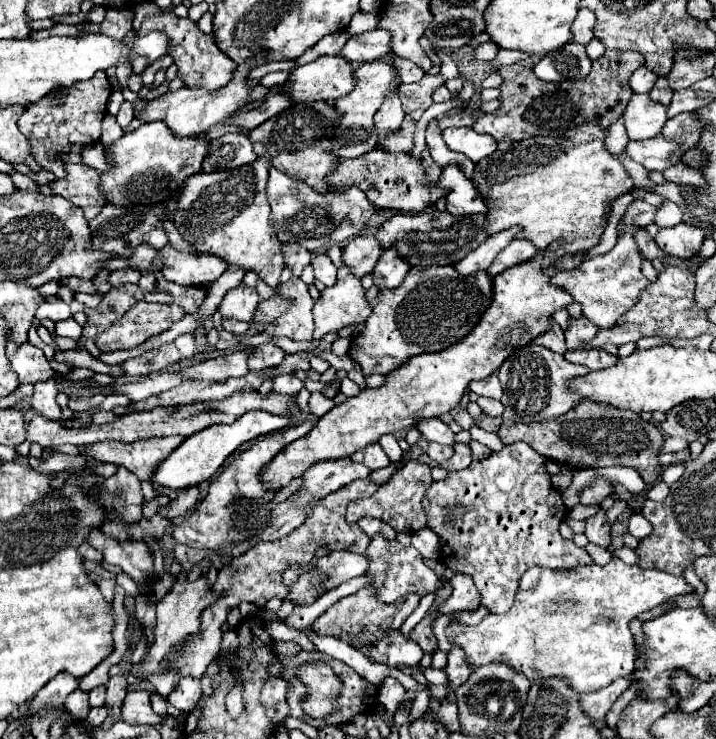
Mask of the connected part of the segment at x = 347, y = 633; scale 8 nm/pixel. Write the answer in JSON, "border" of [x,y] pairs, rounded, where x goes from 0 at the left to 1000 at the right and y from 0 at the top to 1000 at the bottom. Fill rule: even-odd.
{"border":[[[507,794],[504,800],[479,808],[476,813],[471,813],[468,819],[462,819],[437,846],[434,851],[448,857],[448,859],[465,859],[465,862],[499,862],[507,870],[524,870],[529,867],[529,862],[535,862],[535,857],[541,851],[554,851],[563,846],[563,840],[582,824],[588,805],[585,802],[571,802],[560,811],[554,811],[552,816],[535,816],[527,805],[521,794]]]}

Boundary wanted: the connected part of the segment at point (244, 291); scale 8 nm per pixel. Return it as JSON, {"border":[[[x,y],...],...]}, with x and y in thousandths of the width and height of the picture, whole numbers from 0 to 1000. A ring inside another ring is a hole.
{"border":[[[337,383],[325,391],[320,391],[309,407],[309,426],[311,432],[334,432],[334,434],[348,434],[351,424],[356,421],[356,413],[362,407],[359,391]]]}

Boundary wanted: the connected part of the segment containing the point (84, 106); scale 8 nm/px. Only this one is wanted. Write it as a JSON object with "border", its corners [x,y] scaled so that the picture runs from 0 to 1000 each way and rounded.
{"border":[[[135,99],[130,107],[105,112],[99,118],[77,120],[66,131],[57,131],[52,139],[38,145],[38,185],[46,196],[46,212],[60,223],[60,229],[74,231],[80,242],[91,240],[91,218],[85,207],[94,204],[94,196],[110,194],[113,199],[135,194],[141,185],[141,164],[149,153],[149,137],[155,131],[155,115],[147,99]]]}

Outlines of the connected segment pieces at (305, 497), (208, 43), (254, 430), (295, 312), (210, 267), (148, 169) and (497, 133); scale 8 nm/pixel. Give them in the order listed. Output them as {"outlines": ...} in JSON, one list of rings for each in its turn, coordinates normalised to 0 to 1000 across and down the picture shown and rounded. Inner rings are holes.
{"outlines":[[[[487,618],[468,624],[448,624],[423,643],[423,656],[418,659],[418,681],[434,681],[451,675],[459,667],[493,654],[496,648],[513,648],[515,635],[504,627],[493,627]]],[[[228,18],[216,23],[205,23],[194,39],[194,45],[208,45],[211,39],[228,39],[239,55],[244,55],[244,66],[239,66],[239,74],[250,91],[250,104],[258,115],[272,115],[272,110],[284,110],[289,120],[306,120],[306,115],[317,115],[323,110],[323,99],[328,96],[328,83],[323,83],[300,58],[297,47],[286,47],[278,42],[275,31],[267,26],[250,26],[242,18]]],[[[345,556],[342,562],[337,562],[328,572],[323,575],[295,575],[267,591],[261,591],[247,608],[244,613],[239,613],[239,618],[233,618],[233,624],[228,624],[228,629],[222,629],[222,635],[216,637],[216,645],[211,648],[219,670],[222,659],[239,659],[239,662],[253,662],[253,659],[267,659],[267,656],[278,656],[289,648],[295,648],[303,635],[311,629],[311,624],[342,597],[359,594],[362,589],[373,589],[381,583],[390,583],[395,578],[406,575],[406,564],[401,562],[378,562],[370,556]]],[[[406,375],[401,383],[390,386],[392,396],[404,396],[412,402],[406,410],[406,418],[395,426],[395,434],[384,440],[384,445],[373,445],[376,453],[398,453],[409,461],[437,461],[437,413],[440,407],[434,405],[429,386],[418,375]]],[[[236,329],[225,337],[228,345],[228,375],[253,386],[289,386],[303,380],[314,364],[317,353],[303,345],[272,345],[242,337]]],[[[228,164],[203,166],[194,175],[175,180],[166,191],[161,191],[161,196],[155,196],[158,212],[152,212],[152,221],[161,221],[163,229],[141,237],[141,256],[158,277],[228,272],[228,267],[236,267],[261,240],[281,231],[292,194],[295,188],[281,183],[247,185]]],[[[856,66],[848,69],[842,77],[828,83],[825,99],[817,107],[809,110],[786,110],[786,112],[764,112],[747,104],[744,93],[728,91],[728,88],[700,88],[694,99],[703,104],[703,112],[697,115],[697,137],[700,145],[689,153],[669,156],[672,150],[661,153],[638,153],[619,158],[613,164],[613,172],[658,172],[666,180],[683,180],[689,188],[705,191],[730,191],[750,183],[764,180],[789,180],[792,175],[800,175],[811,166],[831,164],[839,172],[851,172],[865,153],[870,153],[876,137],[881,134],[881,120],[876,120],[876,104],[898,88],[898,77],[890,69],[867,69]]]]}

